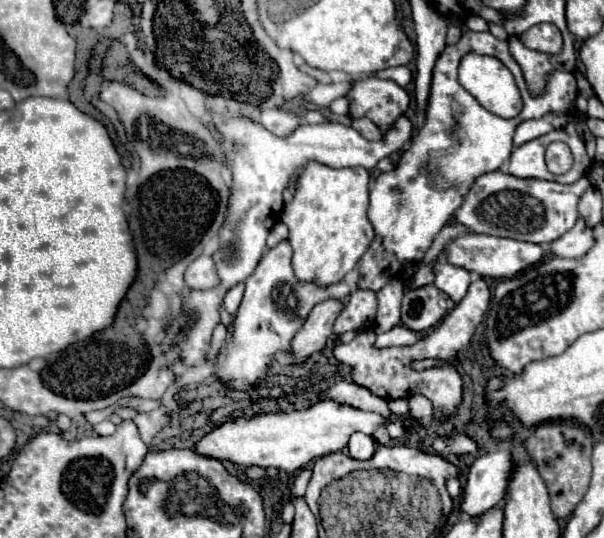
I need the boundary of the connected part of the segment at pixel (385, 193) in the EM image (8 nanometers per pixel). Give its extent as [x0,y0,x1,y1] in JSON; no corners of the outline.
[358,31,580,291]

